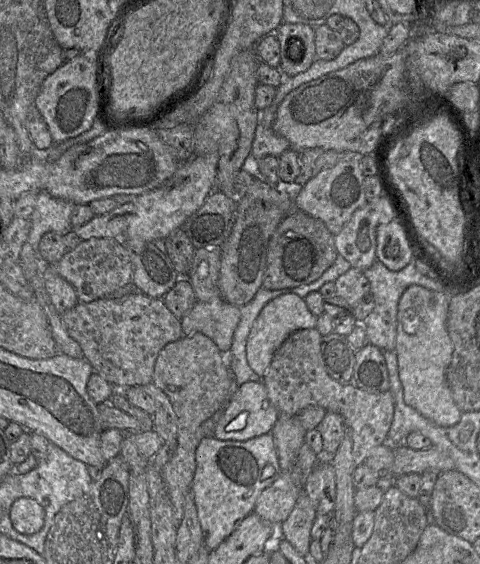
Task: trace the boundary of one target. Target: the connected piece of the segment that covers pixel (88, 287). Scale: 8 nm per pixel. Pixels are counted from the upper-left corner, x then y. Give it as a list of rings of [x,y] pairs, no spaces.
[[[90,238],[82,240],[57,263],[48,263],[75,289],[79,302],[111,298],[118,289],[133,283],[133,265],[128,250],[121,239]]]

